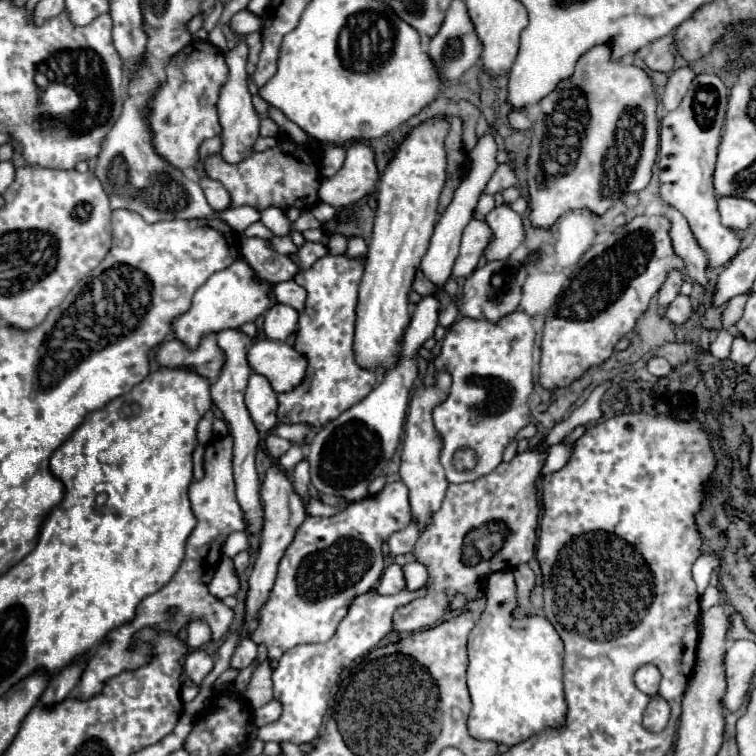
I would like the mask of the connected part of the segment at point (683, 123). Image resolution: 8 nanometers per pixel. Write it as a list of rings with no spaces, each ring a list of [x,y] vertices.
[[[700,74],[692,80],[682,104],[664,116],[660,126],[660,150],[658,150],[658,170],[660,170],[660,196],[666,204],[674,206],[688,220],[696,240],[704,248],[710,260],[710,268],[724,266],[732,260],[740,248],[740,238],[734,230],[722,226],[716,196],[712,186],[714,164],[718,158],[720,130],[726,118],[728,88],[718,76]]]

